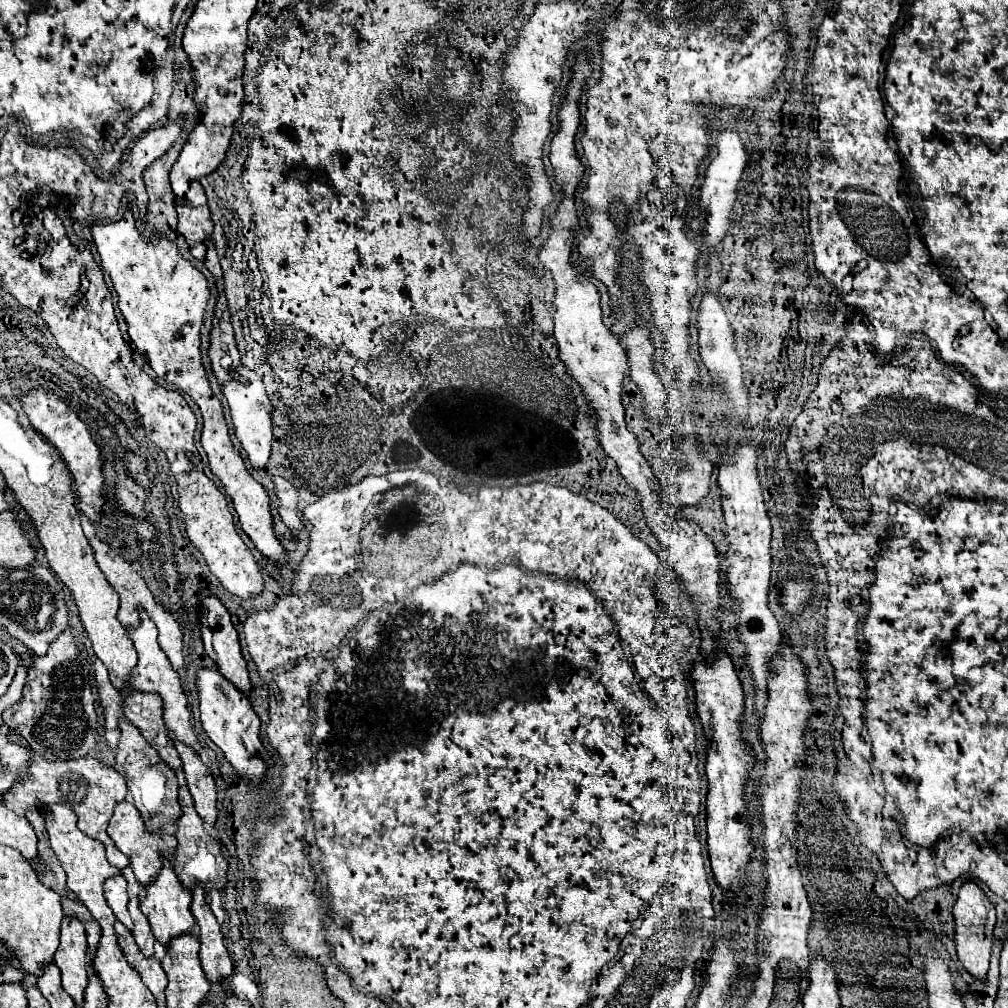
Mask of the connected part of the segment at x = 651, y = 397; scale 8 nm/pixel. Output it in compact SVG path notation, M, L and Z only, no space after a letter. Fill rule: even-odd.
M635 326L621 336L621 342L627 348L629 370L633 382L641 388L645 398L645 414L661 424L665 420L665 400L667 392L659 376L653 372L653 342L645 326Z

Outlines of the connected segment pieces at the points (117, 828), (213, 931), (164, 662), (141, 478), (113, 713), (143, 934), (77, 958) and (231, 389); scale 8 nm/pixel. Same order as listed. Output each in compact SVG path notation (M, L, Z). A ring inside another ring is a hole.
M123 800L123 802L119 802L115 806L115 814L113 814L111 822L109 822L107 834L115 842L115 846L123 854L127 854L127 858L131 860L131 868L133 868L137 880L143 886L149 884L149 882L153 882L155 876L157 876L157 872L161 870L161 854L171 856L173 850L175 850L175 846L177 846L175 836L169 834L169 832L165 832L165 834L149 834L149 830L145 830L143 818L137 814L137 808L131 802L127 802L127 800Z
M195 886L195 890L193 890L191 912L199 926L199 942L201 942L199 958L201 958L203 970L209 980L223 982L225 978L229 978L233 974L233 964L231 964L231 956L223 944L221 926L219 926L215 914L211 912L207 894L205 894L205 890L201 890L201 886Z
M139 610L139 618L141 618L141 624L139 626L133 626L133 628L127 628L127 634L129 638L133 640L135 644L135 650L137 650L137 666L129 672L127 676L127 682L129 682L129 690L141 690L141 692L157 692L161 698L163 698L163 720L165 720L165 726L167 730L173 734L175 740L181 740L185 742L187 746L191 746L195 752L201 752L201 744L197 742L193 730L191 730L191 714L189 714L189 708L187 708L187 698L181 690L181 684L179 684L179 676L177 672L173 670L169 658L165 656L165 652L159 648L157 644L157 626L153 624L153 620L145 614L145 610Z
M127 452L125 454L125 460L127 460L127 472L141 484L141 486L145 486L145 488L149 488L153 482L145 476L145 462L143 462L143 458L139 456L139 454L133 454L133 452Z
M89 654L89 660L93 664L93 674L95 674L95 682L97 682L99 702L101 702L101 708L103 708L105 740L109 744L109 750L115 752L117 740L119 740L119 726L117 726L117 722L123 716L123 710L121 710L121 692L117 688L113 688L103 662L95 654Z
M131 898L131 900L129 900L129 914L131 914L133 922L135 922L133 932L131 932L131 934L133 934L133 940L135 940L135 944L139 946L139 950L143 952L143 956L151 958L151 956L153 956L155 936L153 936L153 932L151 932L151 926L149 926L147 918L145 918L143 912L139 910L139 898Z
M65 916L61 922L61 944L57 950L57 966L65 992L71 994L75 1004L83 1002L87 986L87 940L81 920Z
M237 366L235 370L237 374L241 374L247 382L241 384L237 380L231 380L227 384L221 384L221 390L229 402L229 410L231 410L231 420L235 426L235 436L241 442L243 450L247 452L247 458L251 462L253 468L265 468L269 462L269 454L271 454L271 442L273 442L273 426L271 426L271 400L265 392L265 386L261 382L261 378L249 370L247 366Z

